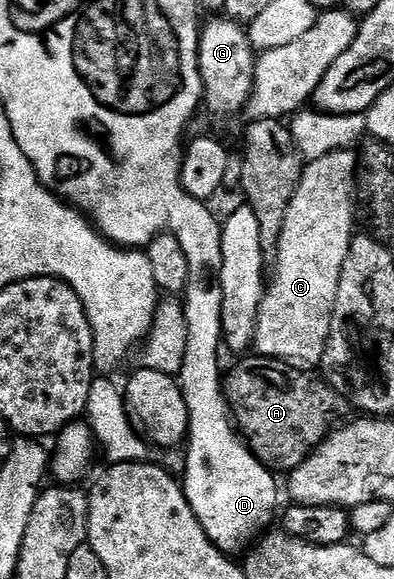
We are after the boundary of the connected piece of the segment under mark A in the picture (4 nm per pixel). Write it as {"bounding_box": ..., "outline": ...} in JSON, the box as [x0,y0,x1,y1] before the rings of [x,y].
{"bounding_box":[224,354,343,474],"outline":[[[250,354],[242,359],[246,358],[247,360],[240,361],[231,372],[229,369],[224,376],[224,391],[226,403],[230,406],[230,415],[237,427],[238,435],[245,440],[251,454],[271,472],[288,474],[293,468],[300,466],[304,458],[312,455],[343,419],[342,395],[331,384],[326,383],[321,375],[313,376],[310,373],[313,371],[303,370],[285,360],[270,360],[257,354]]]}

